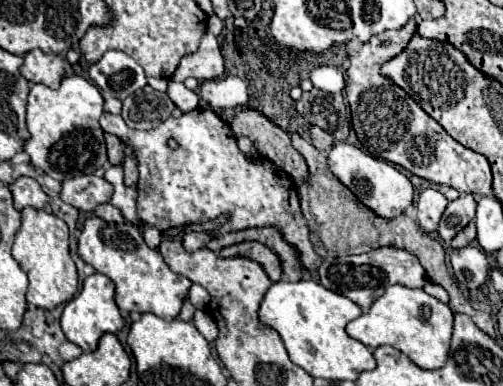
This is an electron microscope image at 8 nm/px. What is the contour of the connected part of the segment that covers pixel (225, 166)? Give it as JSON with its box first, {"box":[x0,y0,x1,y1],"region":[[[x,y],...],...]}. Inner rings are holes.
{"box":[100,110,322,270],"region":[[[192,110],[192,112],[182,114],[180,118],[170,116],[168,120],[164,120],[164,124],[160,124],[158,128],[152,128],[152,130],[128,128],[126,122],[122,120],[122,116],[104,112],[100,118],[100,126],[104,132],[118,136],[126,146],[132,148],[132,152],[136,156],[138,172],[140,172],[140,178],[138,178],[138,220],[140,220],[140,224],[150,224],[150,226],[158,228],[162,234],[166,234],[170,228],[202,224],[202,222],[216,220],[218,216],[226,214],[228,220],[216,230],[216,234],[182,232],[180,238],[182,238],[186,252],[204,248],[214,236],[222,236],[222,234],[238,232],[238,230],[246,230],[246,228],[272,226],[282,234],[282,238],[290,246],[294,246],[298,260],[306,270],[318,270],[322,258],[314,252],[314,246],[310,242],[310,230],[308,230],[308,224],[300,210],[296,184],[292,182],[292,178],[286,172],[276,168],[270,160],[266,160],[266,158],[252,160],[252,158],[244,156],[236,144],[236,138],[232,136],[230,126],[226,122],[222,122],[212,110]],[[168,138],[174,138],[178,142],[178,148],[170,148],[166,144]]]}

